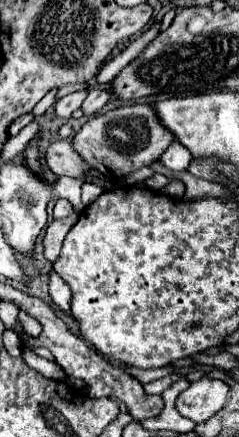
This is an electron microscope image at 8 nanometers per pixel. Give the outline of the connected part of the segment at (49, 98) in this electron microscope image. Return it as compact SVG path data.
M58 89L48 91L48 93L46 93L46 97L44 97L36 107L34 107L34 111L32 111L32 113L34 113L36 117L40 117L42 113L46 113L46 109L50 109L50 107L56 103L56 99L58 99L56 95L58 95Z

